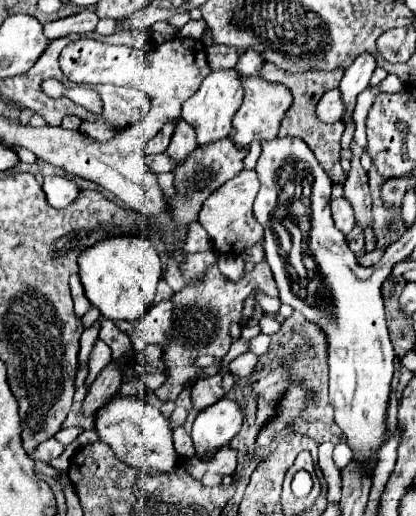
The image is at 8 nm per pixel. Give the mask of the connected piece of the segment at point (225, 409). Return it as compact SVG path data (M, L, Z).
M221 398L219 402L201 410L193 422L191 438L197 456L207 454L209 450L221 448L233 440L241 430L243 414L233 400Z

